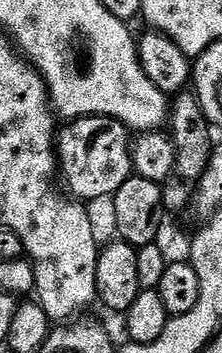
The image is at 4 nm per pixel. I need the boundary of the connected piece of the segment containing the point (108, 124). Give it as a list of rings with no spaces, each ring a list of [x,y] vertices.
[[[100,116],[79,118],[70,121],[68,125],[62,134],[60,131],[55,142],[59,174],[60,177],[61,174],[65,177],[65,182],[69,185],[68,193],[77,200],[105,197],[108,199],[116,195],[118,188],[134,173],[129,127],[113,118]]]

